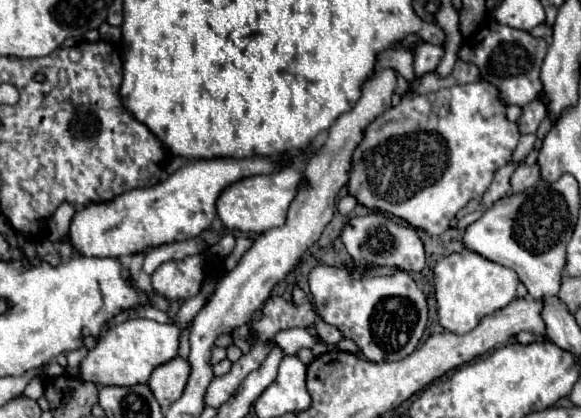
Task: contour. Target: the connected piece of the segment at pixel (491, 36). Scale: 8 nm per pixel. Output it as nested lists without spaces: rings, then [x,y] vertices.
[[[488,22],[462,44],[462,48],[458,50],[458,58],[474,64],[480,70],[480,80],[496,86],[498,100],[504,106],[522,108],[542,92],[540,66],[546,56],[546,48],[548,46],[544,38],[534,38],[524,30],[502,26],[498,22]]]

